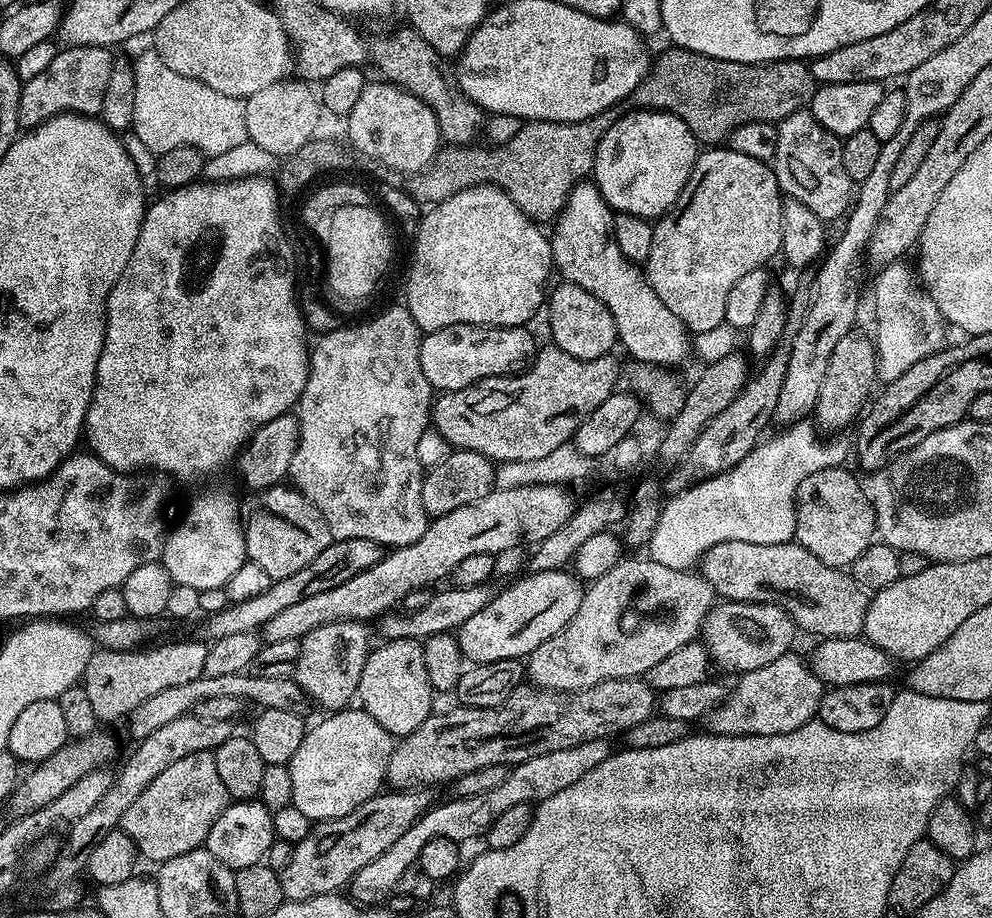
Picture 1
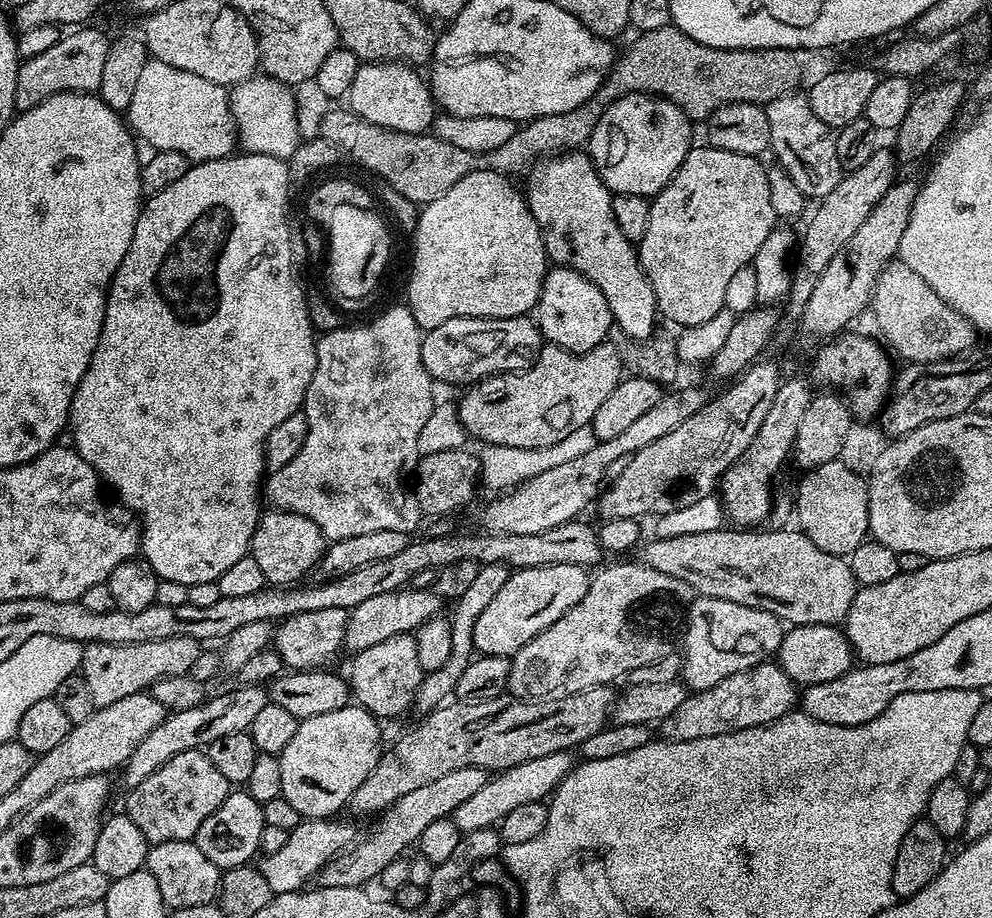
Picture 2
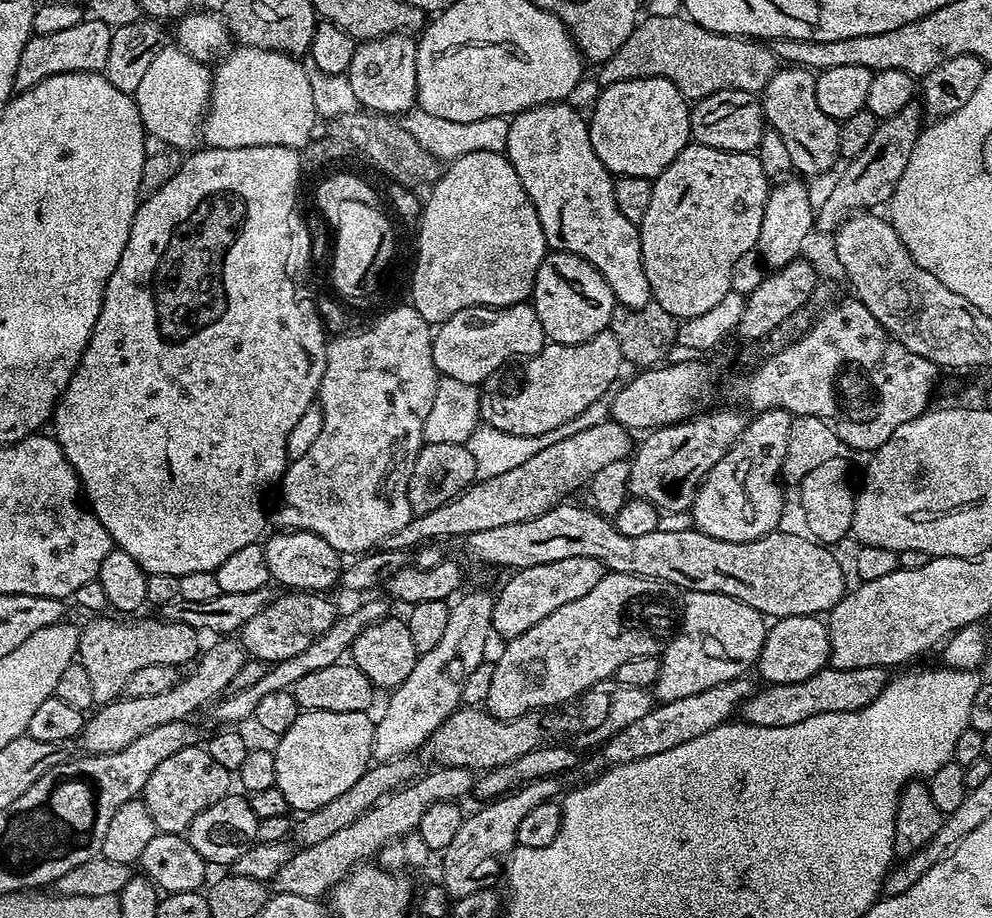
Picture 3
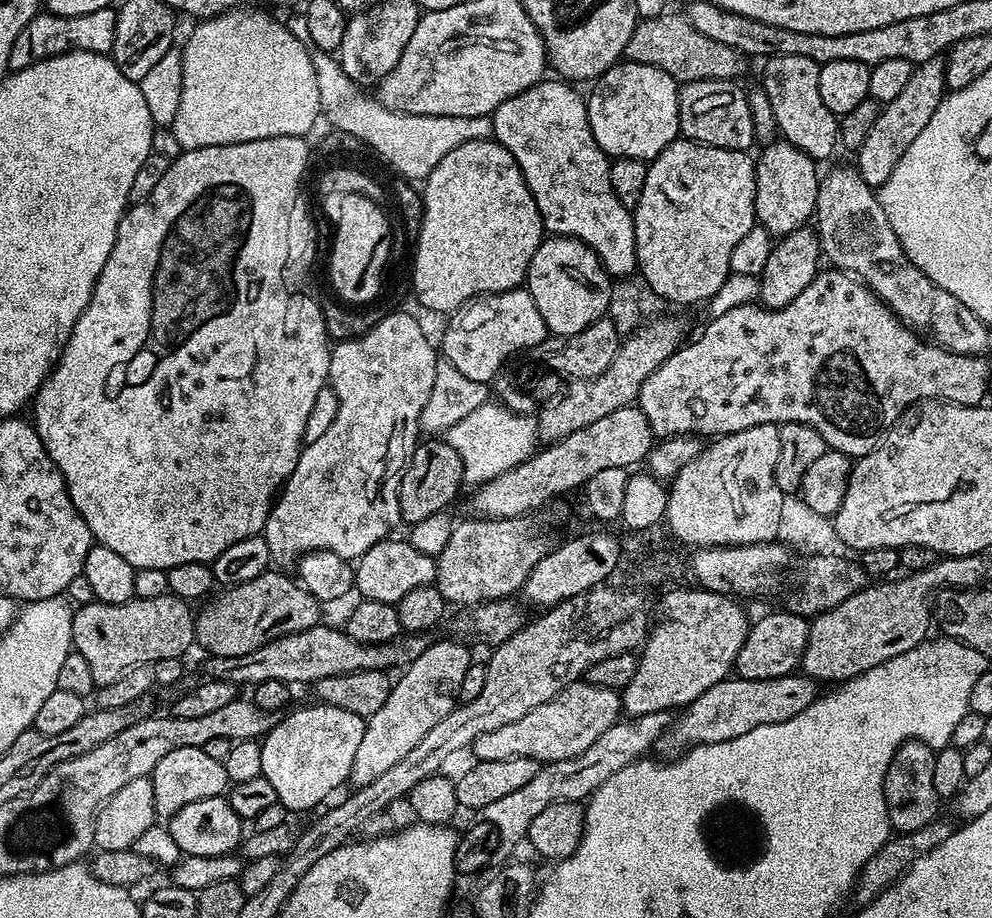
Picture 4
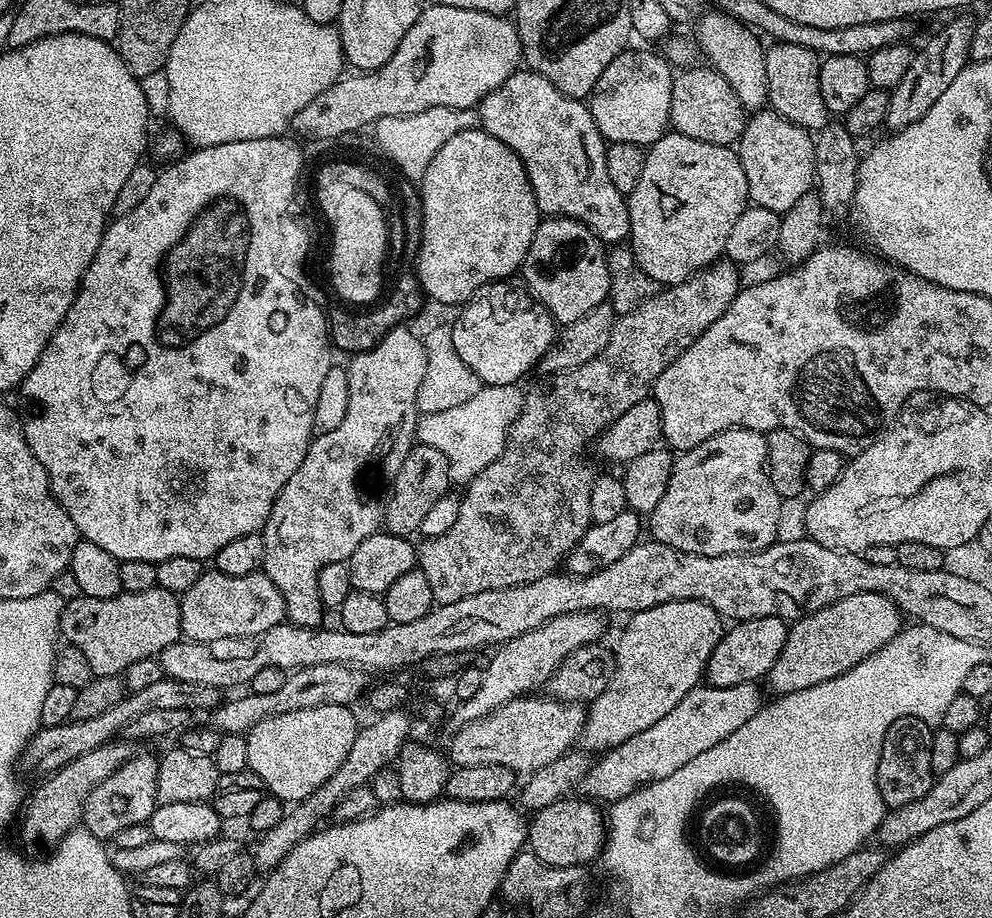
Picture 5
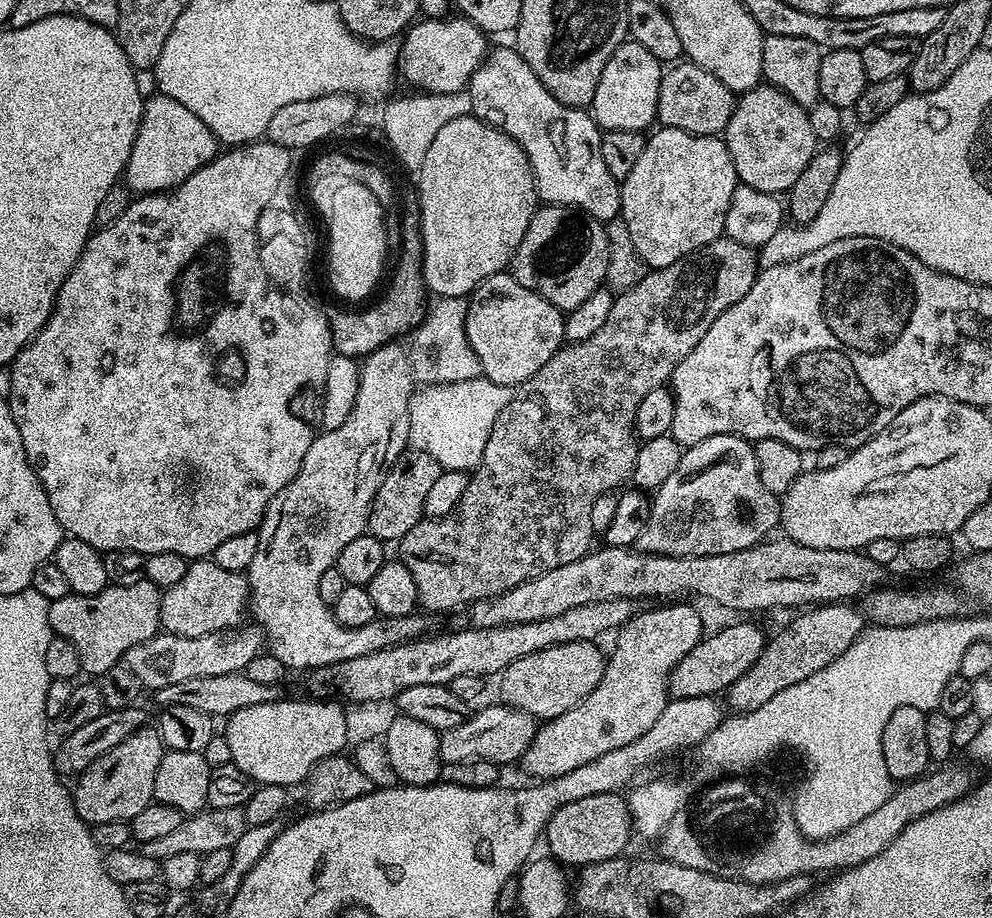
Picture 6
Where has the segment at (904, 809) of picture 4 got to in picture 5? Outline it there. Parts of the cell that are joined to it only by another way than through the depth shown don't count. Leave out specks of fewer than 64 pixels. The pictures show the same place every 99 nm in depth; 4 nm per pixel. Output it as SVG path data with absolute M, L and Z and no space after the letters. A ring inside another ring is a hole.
M917 716L898 718L884 735L878 758L878 790L889 809L901 808L910 802L918 802L930 790L934 773L930 766L930 746L934 728L928 720Z

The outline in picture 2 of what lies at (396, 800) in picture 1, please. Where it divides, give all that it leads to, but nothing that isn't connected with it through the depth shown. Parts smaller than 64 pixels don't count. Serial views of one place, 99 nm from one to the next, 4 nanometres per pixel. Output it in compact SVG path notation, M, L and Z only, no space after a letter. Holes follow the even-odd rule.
M304 818L298 826L294 826L286 838L278 854L264 856L258 867L262 878L270 886L273 894L281 896L287 892L299 892L311 885L319 877L327 864L335 860L341 852L352 847L357 839L356 828L341 818Z

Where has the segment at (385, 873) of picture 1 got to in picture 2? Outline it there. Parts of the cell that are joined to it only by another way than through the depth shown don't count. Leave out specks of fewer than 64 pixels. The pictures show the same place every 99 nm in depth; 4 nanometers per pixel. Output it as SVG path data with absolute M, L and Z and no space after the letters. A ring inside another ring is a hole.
M571 751L546 754L542 758L530 758L530 762L518 762L518 766L510 766L505 772L489 775L485 785L452 812L451 820L456 823L458 830L462 834L473 832L474 830L482 830L483 828L496 828L500 820L506 818L506 814L510 814L510 810L515 810L517 806L523 806L526 802L547 801L560 783L571 774L574 767L574 756L573 760L572 756L573 753Z

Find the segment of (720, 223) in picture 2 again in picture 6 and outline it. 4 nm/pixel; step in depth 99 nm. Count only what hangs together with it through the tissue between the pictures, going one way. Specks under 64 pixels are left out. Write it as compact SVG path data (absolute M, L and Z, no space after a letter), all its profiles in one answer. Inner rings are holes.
M657 127L644 141L642 155L638 157L638 162L630 169L630 174L620 181L620 214L619 219L626 222L626 227L630 230L630 238L634 242L634 250L644 260L649 269L665 268L682 258L686 258L690 253L698 251L702 246L710 242L721 239L724 236L724 223L726 222L726 210L730 206L730 198L734 194L737 186L736 171L734 162L730 158L730 150L725 146L720 136L699 136L690 134L686 130L674 130L673 128Z

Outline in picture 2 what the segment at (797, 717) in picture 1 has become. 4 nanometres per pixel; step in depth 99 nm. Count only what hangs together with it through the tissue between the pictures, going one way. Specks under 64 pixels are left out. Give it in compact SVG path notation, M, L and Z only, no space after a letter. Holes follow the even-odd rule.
M765 662L730 678L722 678L718 686L692 692L674 714L660 721L658 732L665 741L694 742L694 738L714 738L714 734L730 734L763 724L773 724L789 715L798 704L798 685L780 668L779 663Z

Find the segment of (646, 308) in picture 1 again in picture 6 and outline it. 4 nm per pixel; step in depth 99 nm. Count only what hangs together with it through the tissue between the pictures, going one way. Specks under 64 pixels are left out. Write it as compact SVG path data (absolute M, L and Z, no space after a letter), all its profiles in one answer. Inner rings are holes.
M493 47L478 66L478 70L474 70L466 90L473 102L471 115L502 130L510 138L514 138L518 146L522 146L532 167L536 195L544 204L561 204L567 208L579 208L581 212L601 222L619 217L620 181L614 178L614 174L610 174L610 170L606 170L606 162L602 159L600 149L601 129L585 109L558 102L558 98L554 98L554 94L550 94L550 90L542 86L538 74L534 74L534 70L526 66L526 62L515 47Z

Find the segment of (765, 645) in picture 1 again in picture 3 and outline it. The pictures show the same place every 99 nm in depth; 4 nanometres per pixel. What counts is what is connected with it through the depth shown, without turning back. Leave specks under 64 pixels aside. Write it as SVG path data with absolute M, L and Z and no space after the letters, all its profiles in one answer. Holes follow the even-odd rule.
M684 592L678 634L664 645L660 656L655 699L663 702L690 698L690 694L702 694L702 690L741 679L747 673L744 671L759 661L768 630L766 617L754 606L738 602L738 598L713 592Z

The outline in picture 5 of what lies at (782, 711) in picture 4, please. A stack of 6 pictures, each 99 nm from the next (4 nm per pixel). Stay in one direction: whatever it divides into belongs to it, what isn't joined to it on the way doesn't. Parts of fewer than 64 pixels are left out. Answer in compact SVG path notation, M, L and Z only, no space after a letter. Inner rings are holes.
M755 683L738 686L708 684L690 690L690 694L686 694L686 698L674 706L674 710L668 711L666 718L661 718L659 722L654 722L654 726L642 730L642 734L634 734L634 738L626 738L626 742L603 753L581 778L579 795L593 802L621 800L634 794L634 790L674 774L674 770L686 766L686 762L698 758L698 754L730 738L734 730L746 726L746 722L758 714L762 699L756 688L759 687Z

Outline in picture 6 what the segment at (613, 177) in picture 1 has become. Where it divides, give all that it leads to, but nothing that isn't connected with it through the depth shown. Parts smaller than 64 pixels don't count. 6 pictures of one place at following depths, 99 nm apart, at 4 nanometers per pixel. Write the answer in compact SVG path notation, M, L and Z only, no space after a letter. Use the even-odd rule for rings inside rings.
M630 38L625 40L610 54L610 62L606 62L602 78L598 78L598 90L594 90L590 105L592 119L604 130L644 132L651 129L657 123L658 86L664 74L662 62L654 58L646 46L638 46L638 42Z

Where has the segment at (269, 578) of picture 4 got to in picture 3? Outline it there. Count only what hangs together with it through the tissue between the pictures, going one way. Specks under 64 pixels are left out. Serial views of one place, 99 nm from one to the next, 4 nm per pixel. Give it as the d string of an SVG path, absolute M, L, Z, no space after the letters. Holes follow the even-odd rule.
M291 590L280 595L262 610L258 610L258 614L254 614L254 618L250 618L250 622L246 622L238 633L238 639L251 659L275 662L294 658L294 654L302 654L306 646L310 646L318 638L322 638L326 630L330 630L338 615L338 609L328 601L327 595Z

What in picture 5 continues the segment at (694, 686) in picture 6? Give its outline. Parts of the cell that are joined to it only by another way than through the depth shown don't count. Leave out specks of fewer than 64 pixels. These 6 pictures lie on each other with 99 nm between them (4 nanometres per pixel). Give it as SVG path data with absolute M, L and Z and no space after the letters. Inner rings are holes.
M777 616L733 623L720 637L718 646L714 646L714 654L710 654L710 662L704 671L707 683L714 686L738 686L763 681L774 662L778 662L782 646L786 646L788 629L786 621Z

